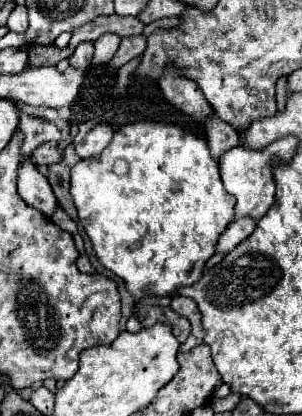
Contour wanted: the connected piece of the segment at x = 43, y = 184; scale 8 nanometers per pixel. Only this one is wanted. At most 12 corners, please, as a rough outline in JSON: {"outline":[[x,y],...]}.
{"outline":[[31,160],[18,168],[17,192],[44,216],[58,200]]}

